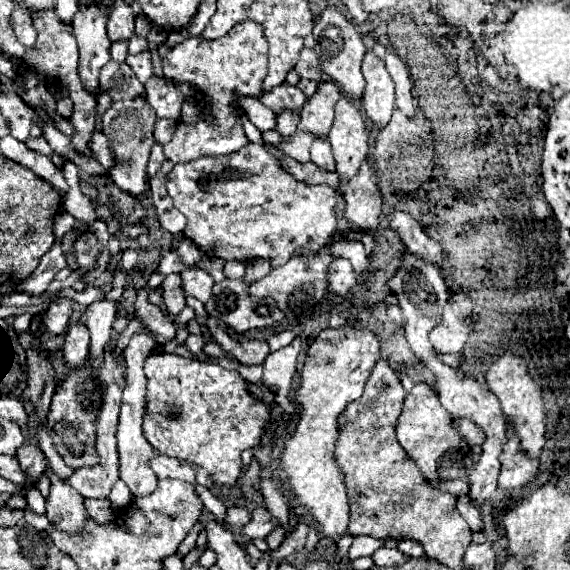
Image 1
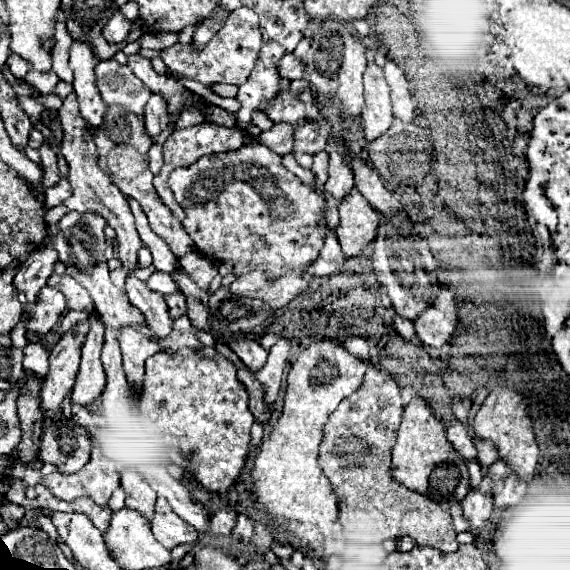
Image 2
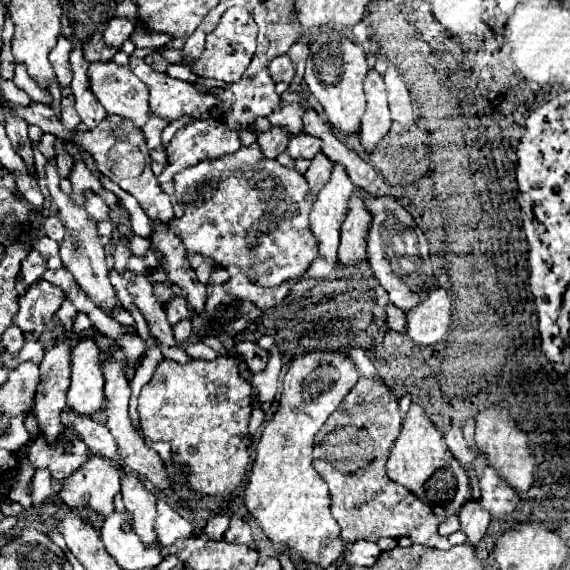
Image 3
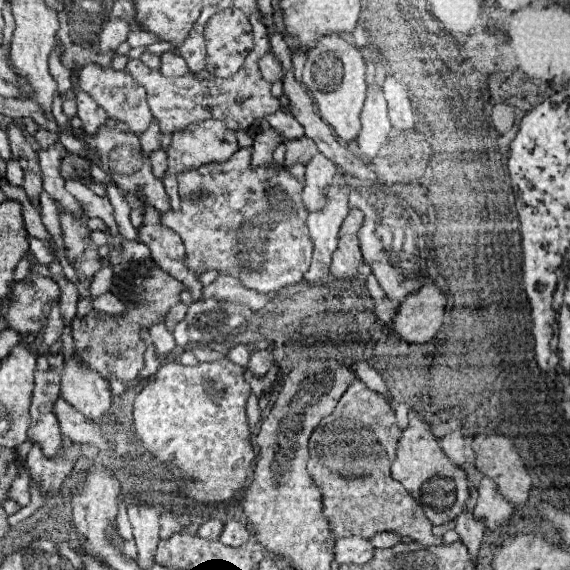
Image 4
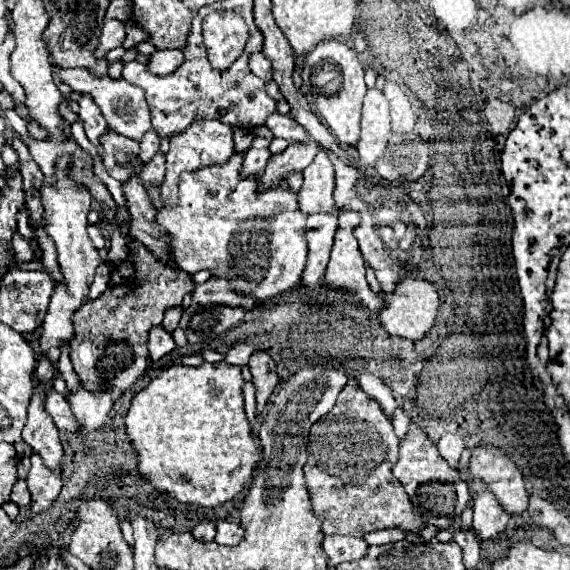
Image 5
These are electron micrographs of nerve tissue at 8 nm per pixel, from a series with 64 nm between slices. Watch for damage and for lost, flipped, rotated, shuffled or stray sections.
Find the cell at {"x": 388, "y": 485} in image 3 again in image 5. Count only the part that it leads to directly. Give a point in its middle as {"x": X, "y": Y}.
{"x": 352, "y": 497}

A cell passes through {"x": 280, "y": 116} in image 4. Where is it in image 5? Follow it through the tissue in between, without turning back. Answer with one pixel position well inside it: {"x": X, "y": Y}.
{"x": 282, "y": 126}

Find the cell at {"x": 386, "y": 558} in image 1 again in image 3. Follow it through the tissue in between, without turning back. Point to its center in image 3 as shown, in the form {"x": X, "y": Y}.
{"x": 359, "y": 553}

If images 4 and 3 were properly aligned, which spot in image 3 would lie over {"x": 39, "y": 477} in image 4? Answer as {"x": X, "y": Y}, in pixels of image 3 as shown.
{"x": 39, "y": 477}

